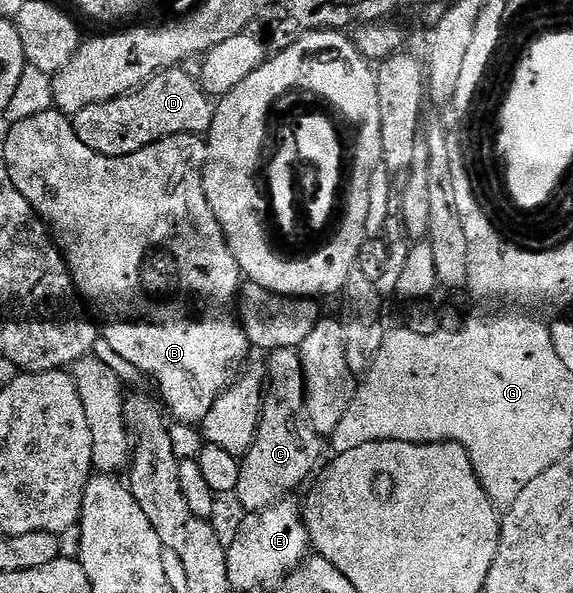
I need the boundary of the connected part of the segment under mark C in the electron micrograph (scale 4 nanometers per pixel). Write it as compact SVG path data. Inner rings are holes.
M278 348L270 353L268 364L265 364L265 391L263 394L263 411L259 417L259 429L255 440L246 456L242 457L240 481L233 495L241 502L247 514L264 512L277 502L288 499L294 488L299 488L311 476L311 471L319 464L319 437L311 428L305 415L305 397L303 394L303 367L298 351L293 348Z

